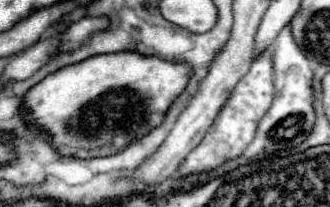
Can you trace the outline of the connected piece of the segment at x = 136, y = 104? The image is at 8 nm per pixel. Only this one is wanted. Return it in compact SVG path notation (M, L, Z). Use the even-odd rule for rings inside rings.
M130 51L94 55L82 63L68 65L56 73L50 73L44 81L26 93L24 107L28 109L28 119L34 119L38 125L52 133L52 143L62 155L76 155L82 159L106 157L118 153L130 141L150 133L156 125L160 125L174 97L184 91L188 75L190 69L184 63L170 63L158 57L142 57Z

